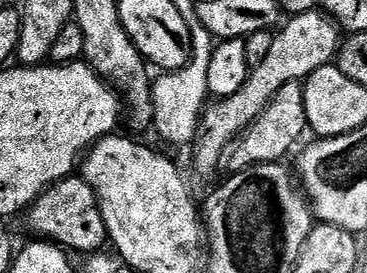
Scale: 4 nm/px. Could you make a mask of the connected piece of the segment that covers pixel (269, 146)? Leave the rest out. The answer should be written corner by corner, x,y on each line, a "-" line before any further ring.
299,80
287,82
281,87
279,94
275,94
273,101
262,110
260,116
249,125
244,135
232,145
227,156
228,171
242,172
253,164
276,164
284,161
285,155
302,143
301,135
306,135
308,127
304,83

